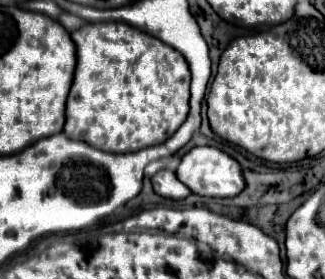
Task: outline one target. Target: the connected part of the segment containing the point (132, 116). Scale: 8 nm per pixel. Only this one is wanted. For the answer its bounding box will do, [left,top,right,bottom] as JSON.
[63,21,191,153]

